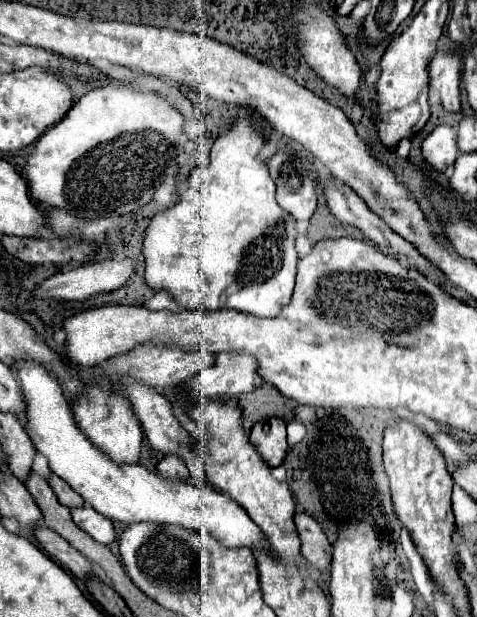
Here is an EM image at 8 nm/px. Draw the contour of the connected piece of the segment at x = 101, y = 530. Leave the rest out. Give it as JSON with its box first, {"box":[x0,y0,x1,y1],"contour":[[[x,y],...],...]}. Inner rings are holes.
{"box":[71,506,115,546],"contour":[[[91,506],[71,510],[71,516],[73,516],[73,522],[75,522],[81,530],[85,530],[95,542],[109,546],[109,544],[115,540],[113,522],[107,520],[103,514],[95,512]]]}

